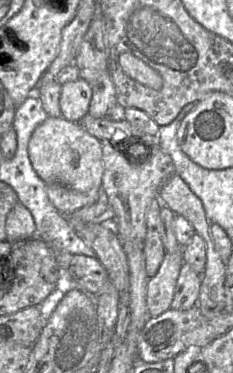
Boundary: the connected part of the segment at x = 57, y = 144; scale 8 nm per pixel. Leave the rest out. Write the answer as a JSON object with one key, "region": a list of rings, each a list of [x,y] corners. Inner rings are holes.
{"region":[[[48,116],[33,131],[28,143],[28,155],[33,169],[45,183],[60,183],[79,192],[101,189],[101,140],[89,134],[79,122]]]}

